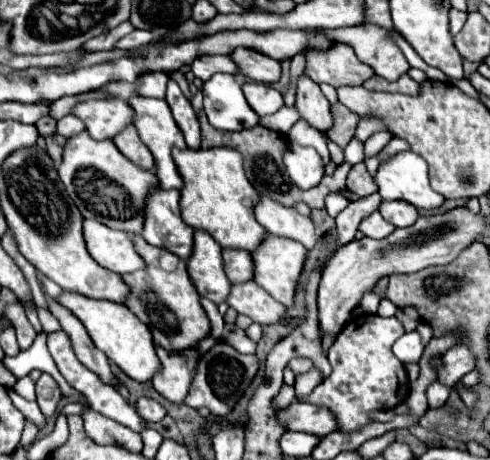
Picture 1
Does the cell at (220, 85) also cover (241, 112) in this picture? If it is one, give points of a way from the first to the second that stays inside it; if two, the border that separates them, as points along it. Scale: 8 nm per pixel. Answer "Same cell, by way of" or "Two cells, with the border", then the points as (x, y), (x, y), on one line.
Same cell, by way of (230, 99)

